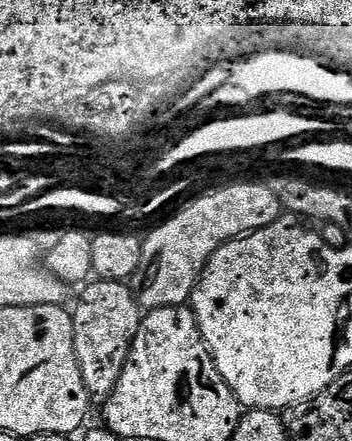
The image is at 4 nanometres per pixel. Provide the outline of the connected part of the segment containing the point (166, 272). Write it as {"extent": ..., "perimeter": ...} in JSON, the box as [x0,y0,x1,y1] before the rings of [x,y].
{"extent":[135,181,282,309],"perimeter":[[[265,181],[232,183],[186,203],[180,211],[158,222],[149,236],[144,236],[136,273],[136,278],[141,279],[141,288],[138,286],[135,291],[137,302],[145,309],[188,304],[203,269],[222,245],[263,229],[282,215],[281,196]]]}

